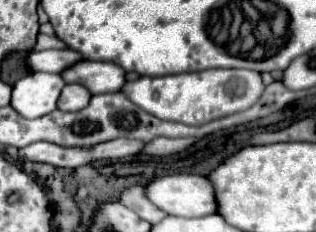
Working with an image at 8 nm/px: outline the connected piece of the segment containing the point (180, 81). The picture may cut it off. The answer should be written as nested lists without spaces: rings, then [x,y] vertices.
[[[206,69],[200,73],[182,73],[168,77],[140,77],[128,81],[124,89],[128,99],[150,115],[184,125],[204,125],[220,117],[228,117],[252,107],[264,93],[258,71],[248,69]]]

